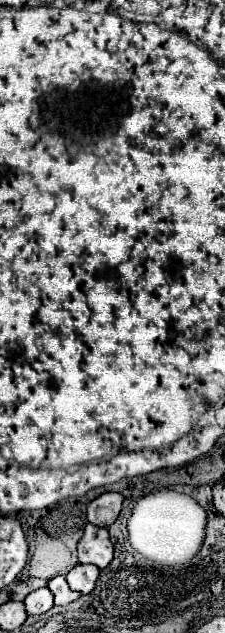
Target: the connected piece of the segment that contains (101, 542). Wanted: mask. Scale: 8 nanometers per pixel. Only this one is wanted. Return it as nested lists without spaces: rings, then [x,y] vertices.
[[[88,524],[84,528],[84,536],[78,542],[78,560],[82,564],[94,564],[98,568],[106,568],[112,562],[112,556],[114,546],[110,542],[108,530]]]

